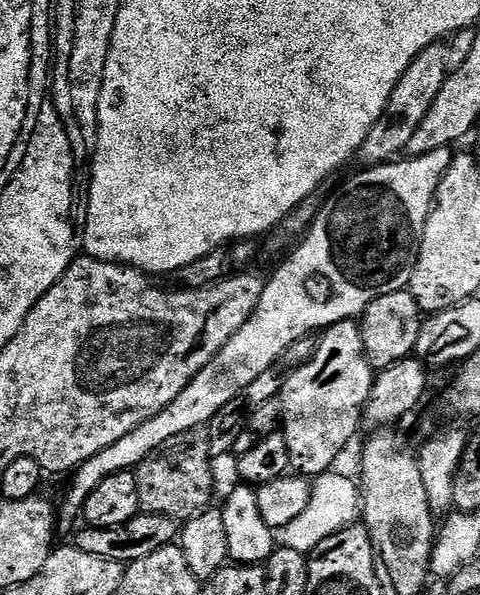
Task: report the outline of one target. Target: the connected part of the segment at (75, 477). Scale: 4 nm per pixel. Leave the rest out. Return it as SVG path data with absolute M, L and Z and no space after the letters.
M447 148L431 151L422 157L394 159L383 165L362 168L362 173L355 174L330 201L326 200L308 232L300 238L297 246L301 246L284 258L286 261L274 271L273 278L270 276L266 280L265 290L251 319L247 319L238 333L227 339L227 347L223 347L223 351L219 351L219 355L215 355L215 359L211 359L211 363L207 363L207 367L203 367L203 371L199 371L199 375L195 375L195 379L183 387L179 399L159 411L159 415L147 419L147 423L135 427L135 431L123 435L119 443L111 443L111 447L99 451L99 455L73 470L68 478L69 490L65 493L65 502L59 505L60 532L74 532L73 520L82 516L87 495L91 495L91 491L95 491L103 479L116 473L136 470L156 449L163 447L167 439L175 439L175 435L183 435L183 431L208 426L213 417L219 415L219 411L232 400L240 398L259 375L276 366L297 340L330 329L340 321L360 318L367 306L379 299L379 295L391 295L400 289L408 290L411 275L415 275L415 263L419 263L423 231L435 204L437 188L454 156L454 150Z

